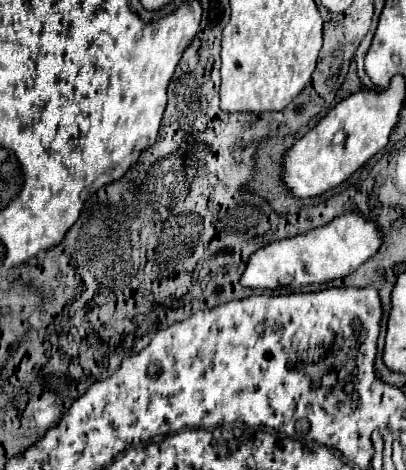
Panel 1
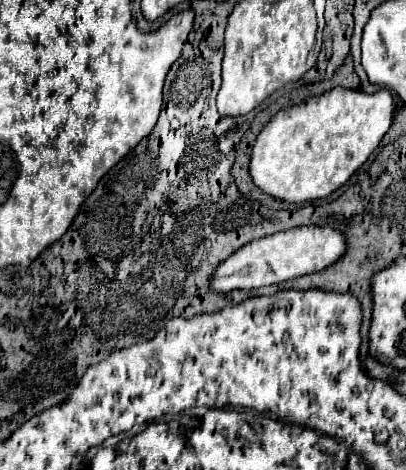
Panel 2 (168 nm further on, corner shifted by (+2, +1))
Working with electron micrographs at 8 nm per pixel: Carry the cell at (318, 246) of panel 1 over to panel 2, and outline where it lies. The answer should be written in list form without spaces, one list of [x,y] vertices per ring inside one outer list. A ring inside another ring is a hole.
[[[314,225],[294,227],[246,243],[216,267],[210,283],[214,291],[224,291],[224,293],[230,293],[234,289],[250,291],[258,287],[268,287],[274,283],[282,283],[286,279],[318,273],[330,267],[330,263],[342,259],[342,251],[346,251],[346,239],[342,239],[342,231],[334,231],[332,227],[314,227]]]

